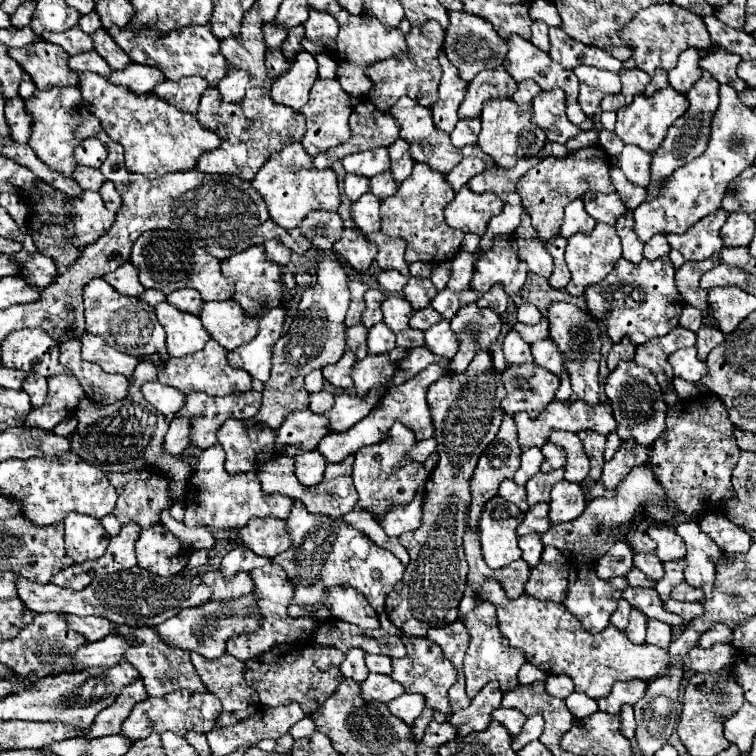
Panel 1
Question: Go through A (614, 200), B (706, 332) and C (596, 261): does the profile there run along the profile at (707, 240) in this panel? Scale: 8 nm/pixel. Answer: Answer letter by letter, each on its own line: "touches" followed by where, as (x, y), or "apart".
A: apart
B: apart
C: apart

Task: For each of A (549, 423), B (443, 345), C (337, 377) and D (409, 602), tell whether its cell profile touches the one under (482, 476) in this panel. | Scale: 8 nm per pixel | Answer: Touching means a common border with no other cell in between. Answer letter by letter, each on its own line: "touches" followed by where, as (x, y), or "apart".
A: touches (516, 433)
B: apart
C: apart
D: touches (478, 459)

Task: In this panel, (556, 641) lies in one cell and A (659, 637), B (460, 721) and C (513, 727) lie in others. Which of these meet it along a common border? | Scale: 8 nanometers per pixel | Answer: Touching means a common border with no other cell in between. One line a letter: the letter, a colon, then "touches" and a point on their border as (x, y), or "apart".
A: touches (655, 645)
B: apart
C: apart

